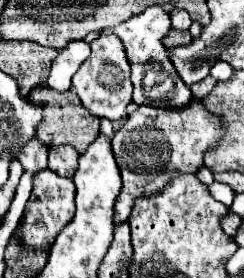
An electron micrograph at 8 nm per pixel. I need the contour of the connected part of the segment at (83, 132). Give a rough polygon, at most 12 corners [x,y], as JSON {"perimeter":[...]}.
{"perimeter":[[32,88],[46,106],[36,138],[48,148],[70,144],[82,154],[100,134],[72,90]]}

